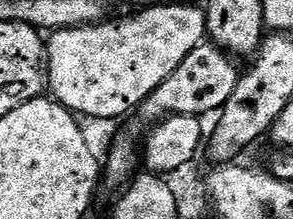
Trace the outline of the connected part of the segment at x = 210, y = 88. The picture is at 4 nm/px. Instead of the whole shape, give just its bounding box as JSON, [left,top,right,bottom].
[137,40,239,124]

